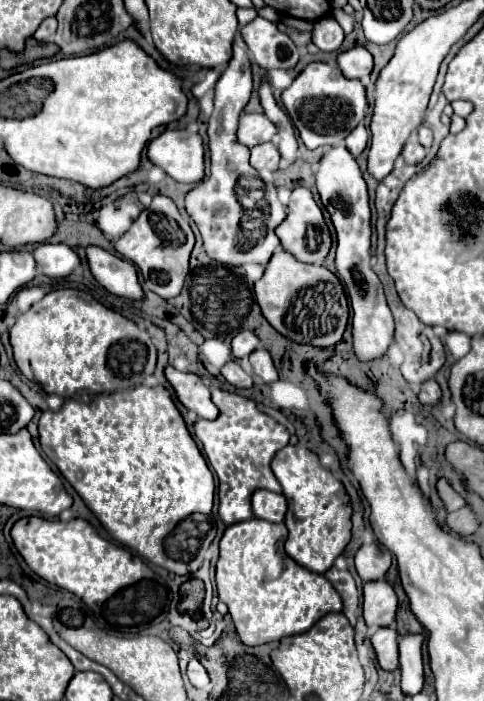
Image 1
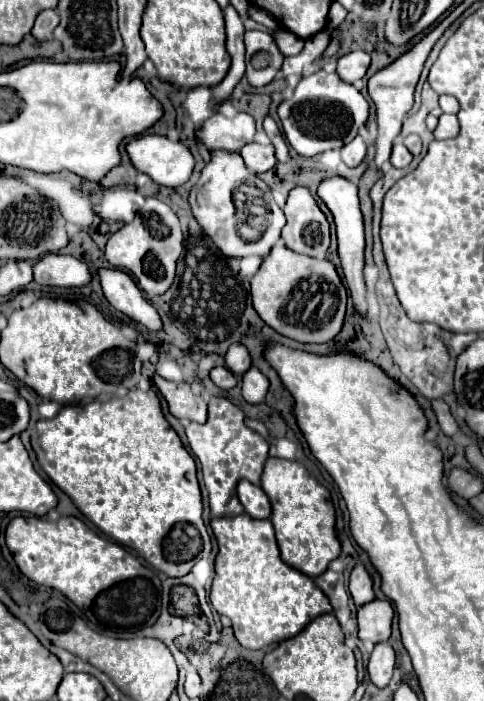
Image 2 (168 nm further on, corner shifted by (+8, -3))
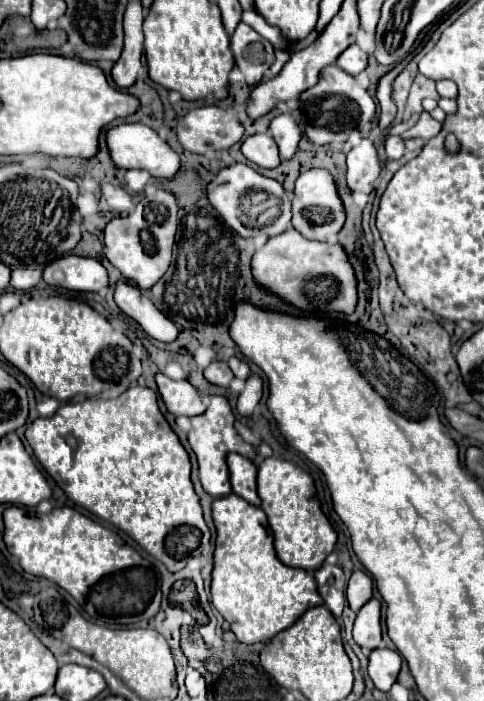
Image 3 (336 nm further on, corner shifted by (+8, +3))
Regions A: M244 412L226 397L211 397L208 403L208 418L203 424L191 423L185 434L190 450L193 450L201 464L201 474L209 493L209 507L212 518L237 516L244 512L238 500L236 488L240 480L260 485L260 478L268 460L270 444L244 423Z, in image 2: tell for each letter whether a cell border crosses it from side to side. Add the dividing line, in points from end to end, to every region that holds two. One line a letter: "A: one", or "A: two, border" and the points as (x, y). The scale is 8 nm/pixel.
A: one

